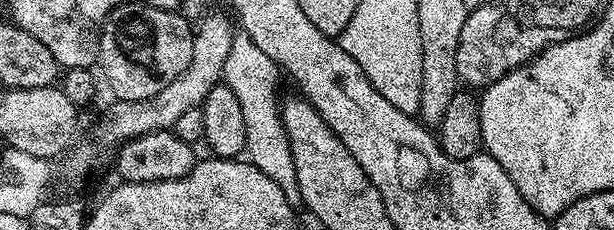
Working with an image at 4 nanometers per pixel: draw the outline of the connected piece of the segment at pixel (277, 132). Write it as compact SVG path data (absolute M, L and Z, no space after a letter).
M245 34L235 35L232 48L224 58L222 66L221 83L236 94L240 102L240 110L244 113L244 126L246 127L245 159L257 166L280 190L284 190L284 198L295 206L302 204L302 195L296 182L296 166L292 162L290 139L282 125L280 111L280 95L278 96L278 76L280 69L277 64L264 54Z

